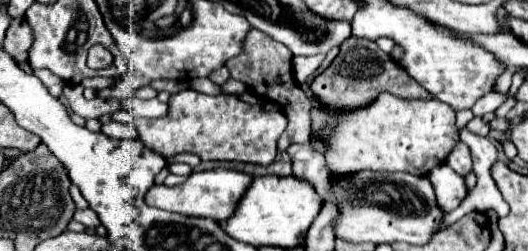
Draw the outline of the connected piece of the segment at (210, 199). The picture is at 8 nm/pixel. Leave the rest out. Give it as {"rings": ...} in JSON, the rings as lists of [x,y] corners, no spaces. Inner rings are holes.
{"rings":[[[209,169],[209,171],[199,171],[191,173],[191,177],[177,187],[167,187],[167,185],[153,185],[147,195],[145,203],[157,209],[181,213],[181,215],[191,215],[191,217],[207,217],[213,221],[223,221],[233,215],[237,201],[249,187],[251,177],[235,171],[235,169]]]}

